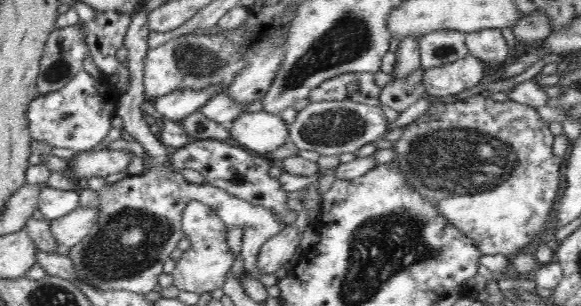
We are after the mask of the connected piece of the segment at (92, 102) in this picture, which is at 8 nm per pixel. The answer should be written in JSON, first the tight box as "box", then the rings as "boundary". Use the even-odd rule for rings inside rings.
{"box":[26,69,120,150],"boundary":[[[83,69],[62,89],[40,94],[29,103],[26,116],[32,139],[57,148],[93,150],[112,129],[111,119],[116,116],[120,95],[117,88],[108,85],[104,78],[96,79]]]}

